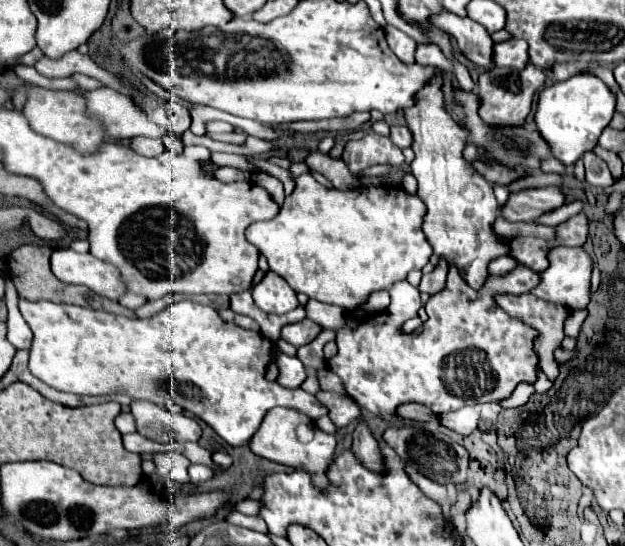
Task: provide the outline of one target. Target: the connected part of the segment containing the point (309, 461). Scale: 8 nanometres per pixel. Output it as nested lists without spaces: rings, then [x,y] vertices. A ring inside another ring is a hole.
[[[273,408],[267,412],[261,428],[257,430],[257,434],[253,436],[253,440],[249,442],[249,448],[255,456],[261,456],[265,460],[289,466],[293,470],[303,470],[307,474],[311,474],[313,484],[317,486],[317,490],[329,490],[329,478],[327,478],[327,470],[333,464],[335,458],[335,448],[337,448],[337,440],[331,434],[325,434],[323,430],[319,430],[315,426],[315,422],[305,416],[299,414],[297,410],[289,410],[289,408]],[[305,424],[307,428],[313,430],[313,440],[311,442],[301,442],[297,436],[297,428]]]

